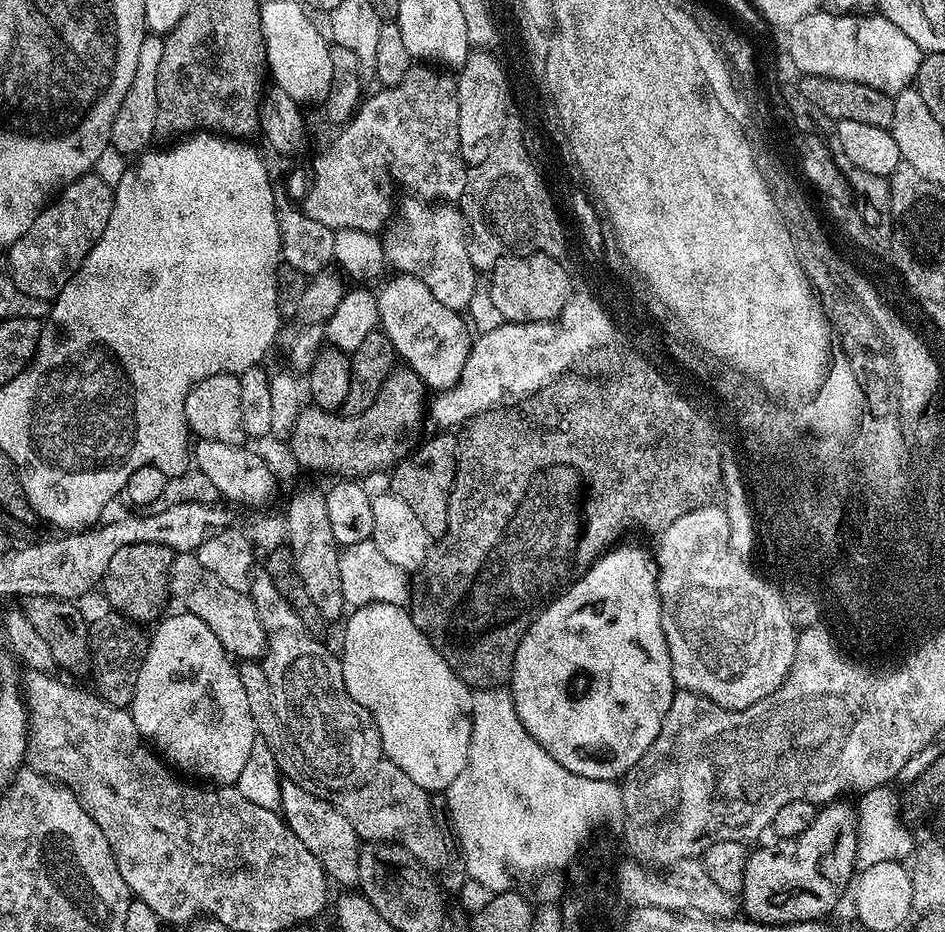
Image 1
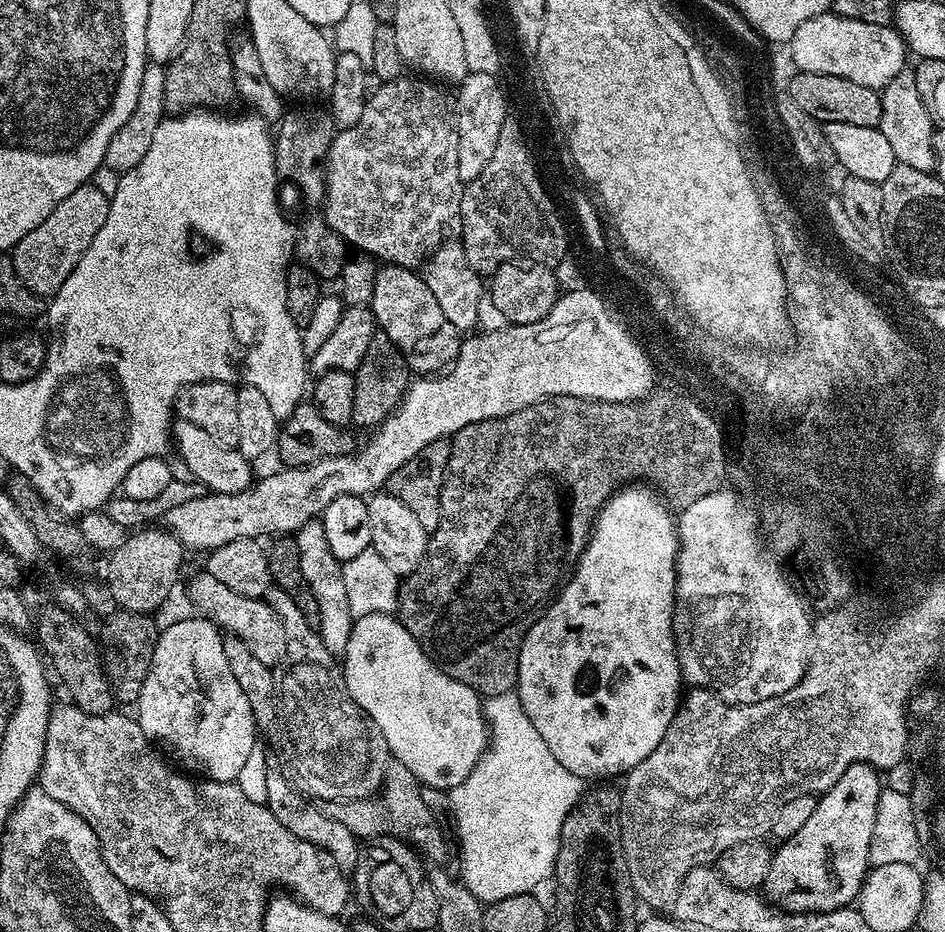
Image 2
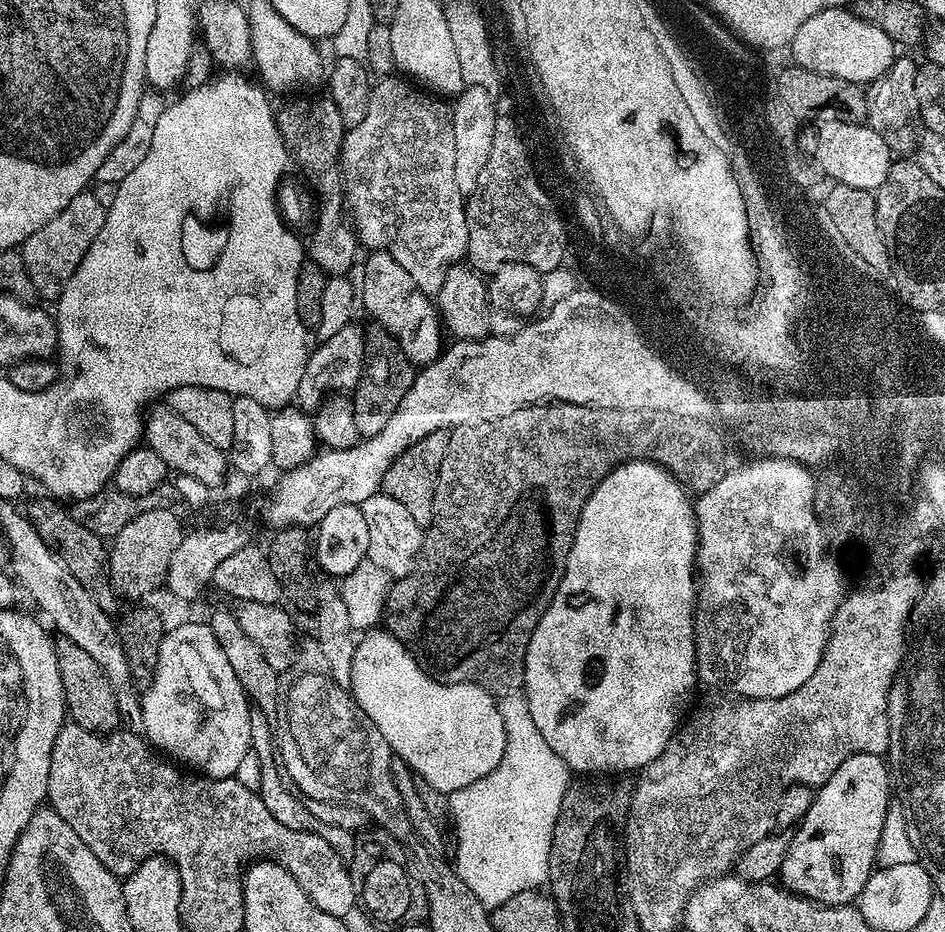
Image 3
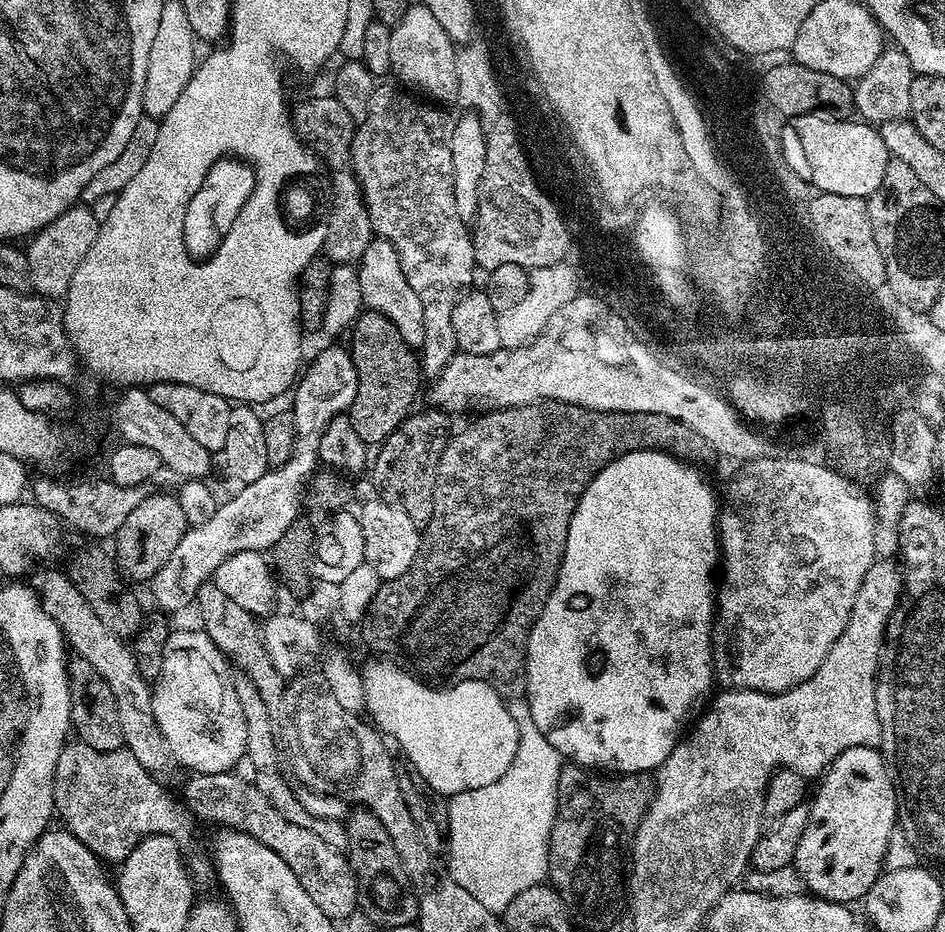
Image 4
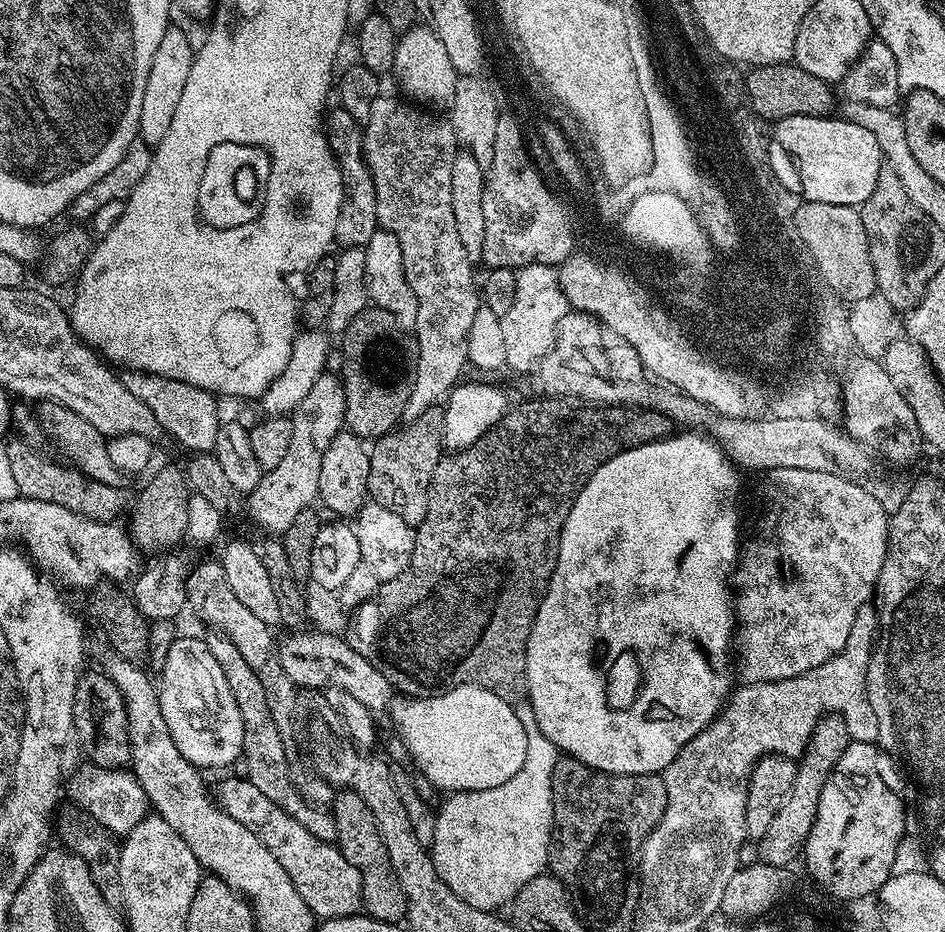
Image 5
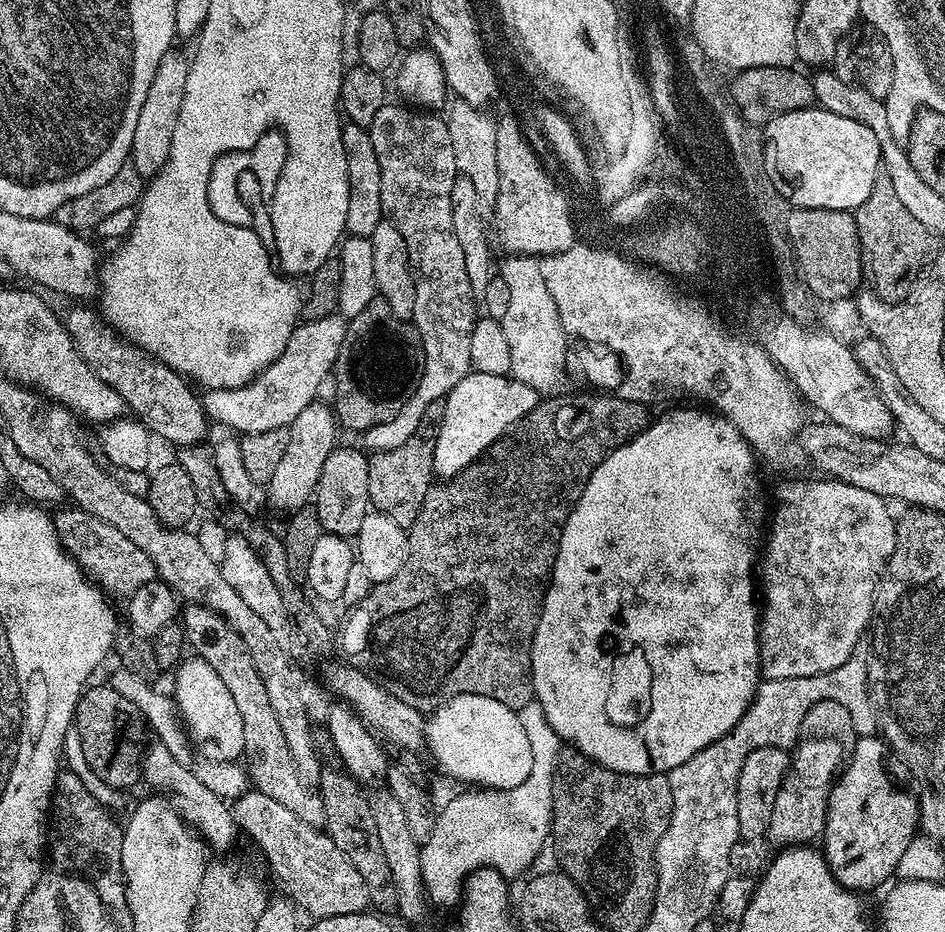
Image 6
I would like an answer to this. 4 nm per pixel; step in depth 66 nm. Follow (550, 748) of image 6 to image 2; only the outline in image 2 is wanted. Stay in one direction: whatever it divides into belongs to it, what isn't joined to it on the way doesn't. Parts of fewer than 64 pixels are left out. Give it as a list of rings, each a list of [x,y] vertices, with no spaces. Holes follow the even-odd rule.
[[[514,690],[503,692],[502,704],[506,706],[506,714],[512,716],[512,740],[506,756],[502,762],[496,758],[494,764],[483,764],[479,760],[474,770],[466,774],[464,781],[447,793],[452,803],[452,816],[456,819],[456,836],[460,839],[459,875],[464,887],[469,888],[485,905],[514,894],[535,893],[536,887],[551,877],[556,865],[564,817],[570,814],[586,791],[585,777],[566,770],[566,766],[562,766],[562,762],[550,754],[550,746],[542,742],[542,734],[534,730],[534,722],[530,722],[526,710],[522,710],[520,695]]]

